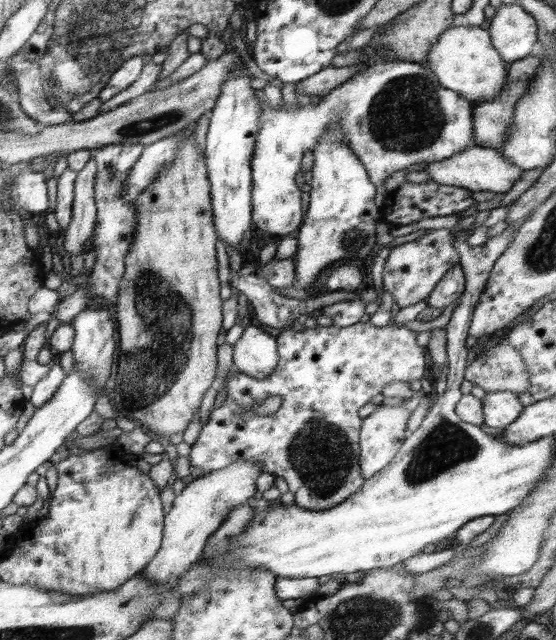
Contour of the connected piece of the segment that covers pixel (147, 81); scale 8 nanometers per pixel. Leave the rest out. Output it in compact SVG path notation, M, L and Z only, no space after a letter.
M153 61L148 64L144 64L141 74L139 74L139 78L137 78L137 80L135 80L135 82L133 82L127 90L123 90L123 92L119 92L119 94L113 96L111 100L103 102L99 108L99 112L105 113L109 110L113 110L132 98L150 91L151 87L156 83L157 77L160 75L161 70L162 65L156 64Z

